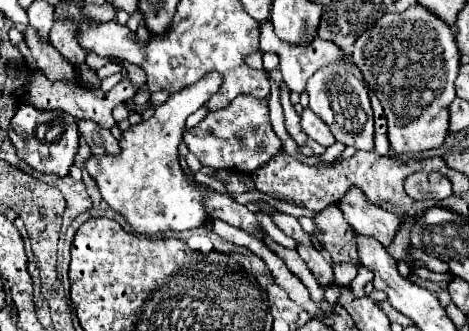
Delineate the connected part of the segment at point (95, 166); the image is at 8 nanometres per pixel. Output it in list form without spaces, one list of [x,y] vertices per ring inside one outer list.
[[[208,72],[198,82],[178,90],[164,104],[156,106],[150,120],[130,126],[120,140],[122,152],[118,156],[92,156],[86,162],[86,170],[96,180],[102,198],[110,208],[120,212],[138,234],[152,236],[166,230],[182,232],[198,228],[206,220],[202,196],[212,190],[186,180],[178,162],[178,144],[182,142],[186,118],[204,106],[204,102],[218,92],[220,84],[222,76],[218,72]]]

